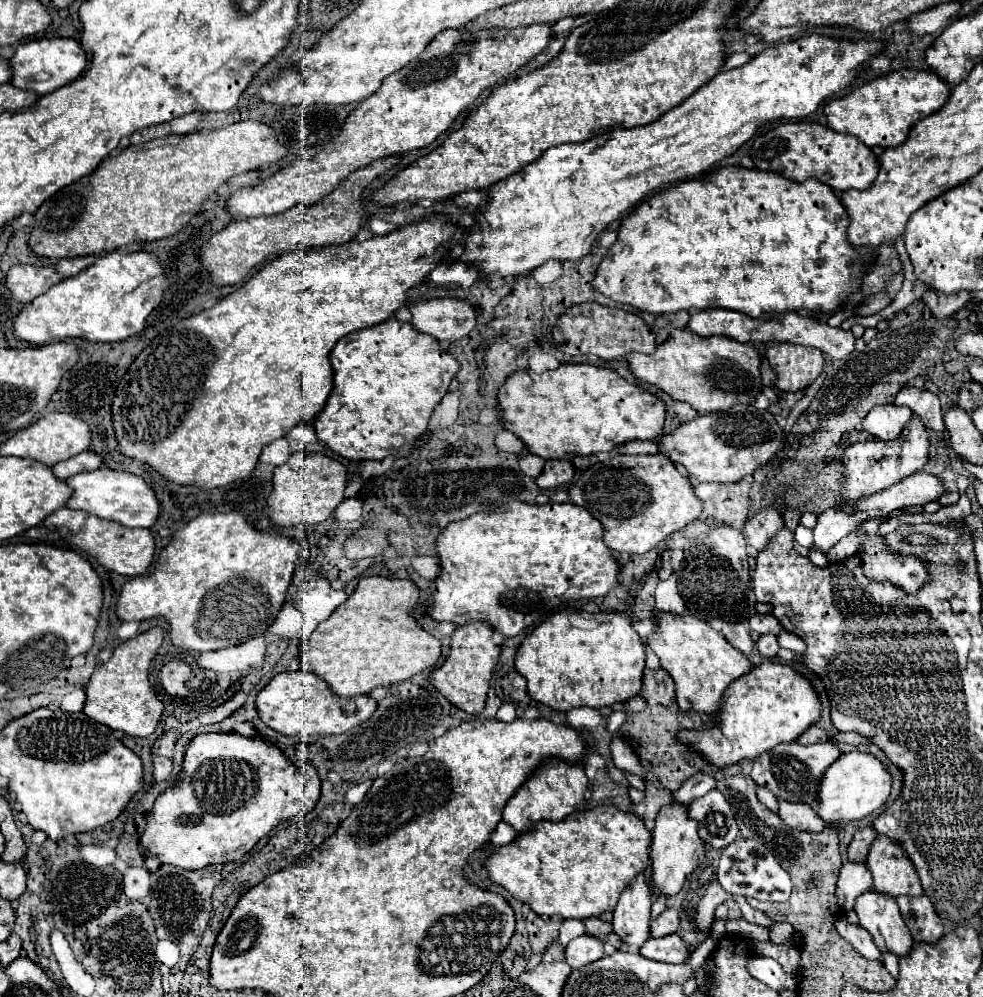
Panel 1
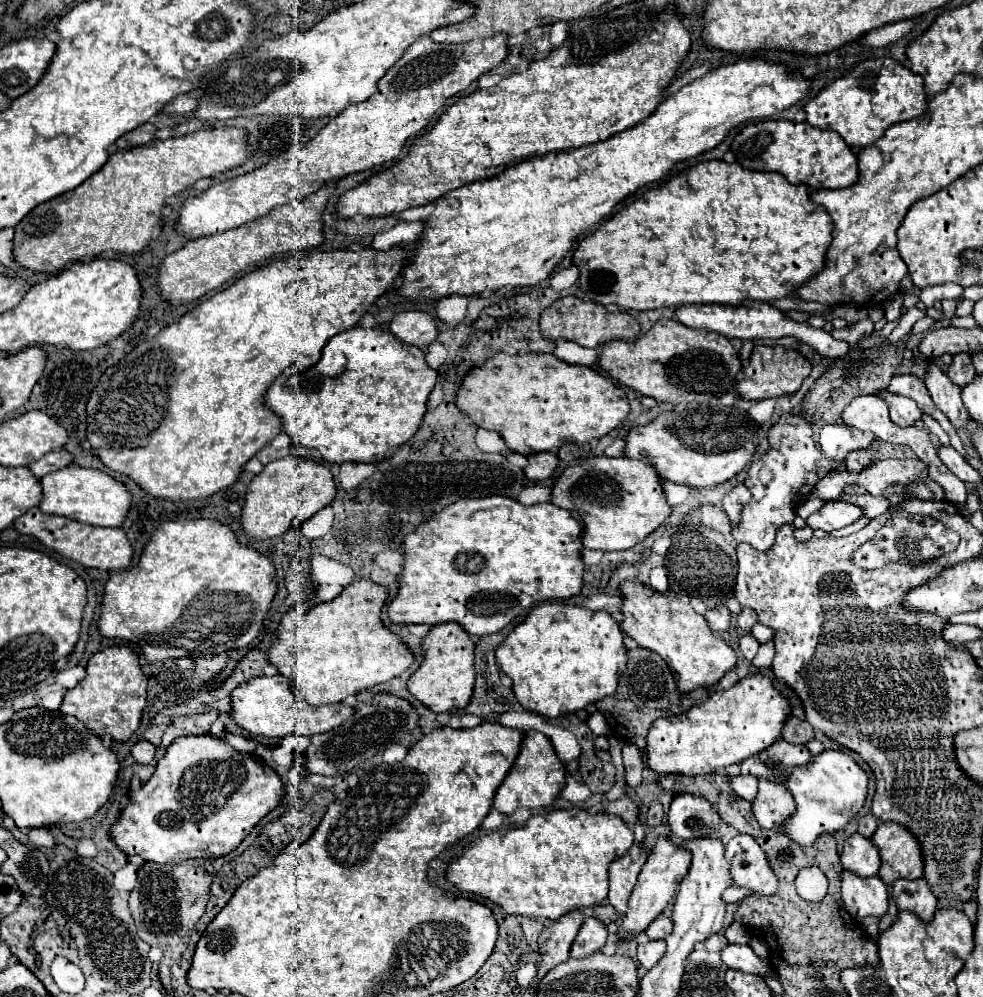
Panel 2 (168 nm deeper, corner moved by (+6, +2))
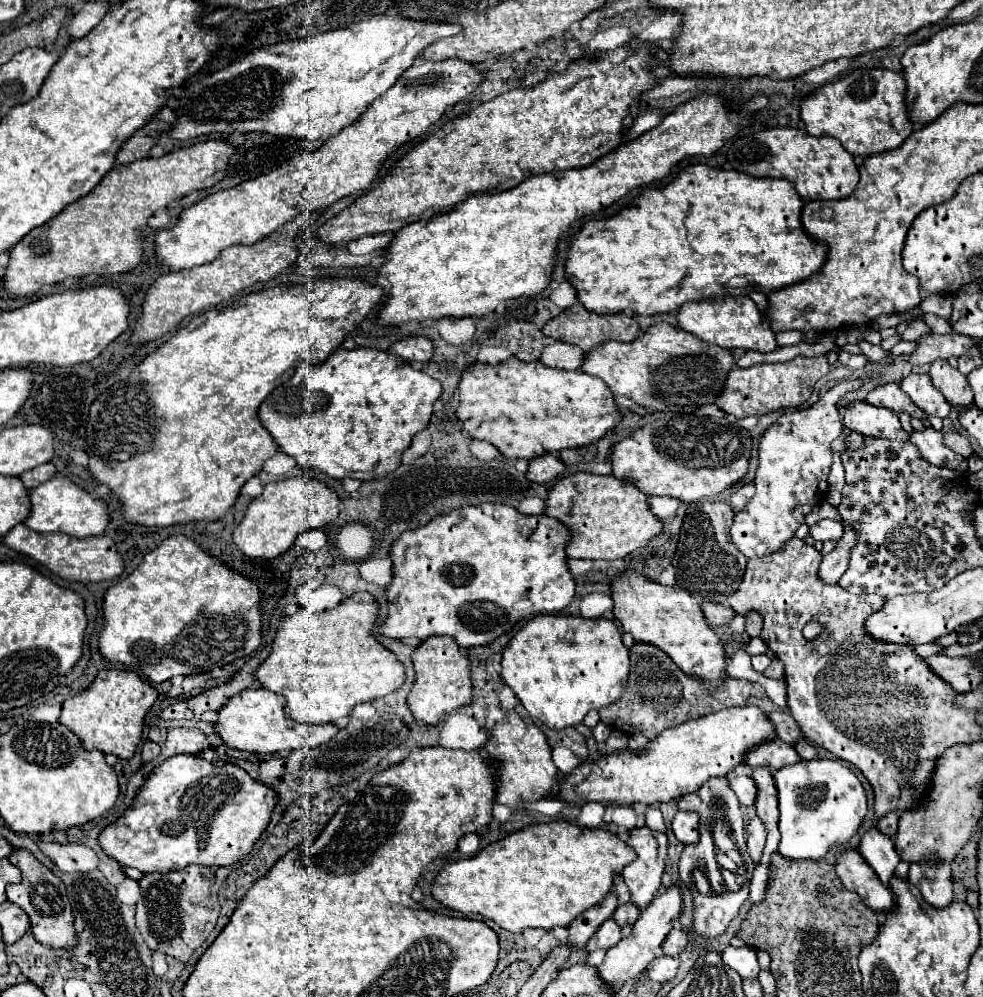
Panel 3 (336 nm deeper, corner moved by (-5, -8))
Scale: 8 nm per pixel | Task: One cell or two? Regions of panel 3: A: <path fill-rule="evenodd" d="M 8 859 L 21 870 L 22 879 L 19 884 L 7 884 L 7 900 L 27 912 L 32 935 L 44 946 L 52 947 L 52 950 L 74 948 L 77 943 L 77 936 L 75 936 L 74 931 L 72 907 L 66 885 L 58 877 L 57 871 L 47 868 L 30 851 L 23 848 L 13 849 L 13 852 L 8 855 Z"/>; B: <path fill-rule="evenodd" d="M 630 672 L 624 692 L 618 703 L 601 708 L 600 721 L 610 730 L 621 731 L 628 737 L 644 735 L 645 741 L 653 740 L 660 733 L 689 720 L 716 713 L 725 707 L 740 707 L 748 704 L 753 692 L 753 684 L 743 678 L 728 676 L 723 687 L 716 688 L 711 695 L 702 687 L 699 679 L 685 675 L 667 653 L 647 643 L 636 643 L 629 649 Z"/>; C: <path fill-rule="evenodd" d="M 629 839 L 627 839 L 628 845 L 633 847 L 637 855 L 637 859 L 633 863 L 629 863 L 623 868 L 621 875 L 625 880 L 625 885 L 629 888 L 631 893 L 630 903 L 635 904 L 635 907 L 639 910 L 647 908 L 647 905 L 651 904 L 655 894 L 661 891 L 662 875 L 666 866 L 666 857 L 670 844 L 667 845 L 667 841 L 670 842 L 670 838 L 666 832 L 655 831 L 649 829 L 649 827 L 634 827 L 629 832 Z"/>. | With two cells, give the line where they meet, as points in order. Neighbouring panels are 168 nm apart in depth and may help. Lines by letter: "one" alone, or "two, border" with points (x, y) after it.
A: one
B: one
C: one

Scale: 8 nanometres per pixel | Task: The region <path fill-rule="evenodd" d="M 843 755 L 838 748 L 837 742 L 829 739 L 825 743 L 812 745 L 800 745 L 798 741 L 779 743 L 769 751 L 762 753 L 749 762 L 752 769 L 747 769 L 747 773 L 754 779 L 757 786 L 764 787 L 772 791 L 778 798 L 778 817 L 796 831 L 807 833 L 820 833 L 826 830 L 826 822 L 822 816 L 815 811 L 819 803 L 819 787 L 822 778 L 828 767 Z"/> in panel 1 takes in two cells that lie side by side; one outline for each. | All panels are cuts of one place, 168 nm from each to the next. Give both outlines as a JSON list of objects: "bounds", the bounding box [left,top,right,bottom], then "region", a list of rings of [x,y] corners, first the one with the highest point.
[{"bounds":[747,739,843,808],"region":[[[829,739],[825,743],[800,745],[798,741],[779,743],[769,751],[762,753],[749,762],[752,769],[747,773],[754,779],[757,786],[772,791],[775,797],[790,803],[802,803],[817,808],[819,803],[819,787],[828,767],[843,755],[837,742]]]},{"bounds":[778,799,826,833],"region":[[[779,799],[778,817],[796,831],[807,833],[820,833],[826,830],[826,822],[822,816],[818,815],[815,808],[806,806],[802,803],[790,803]]]}]

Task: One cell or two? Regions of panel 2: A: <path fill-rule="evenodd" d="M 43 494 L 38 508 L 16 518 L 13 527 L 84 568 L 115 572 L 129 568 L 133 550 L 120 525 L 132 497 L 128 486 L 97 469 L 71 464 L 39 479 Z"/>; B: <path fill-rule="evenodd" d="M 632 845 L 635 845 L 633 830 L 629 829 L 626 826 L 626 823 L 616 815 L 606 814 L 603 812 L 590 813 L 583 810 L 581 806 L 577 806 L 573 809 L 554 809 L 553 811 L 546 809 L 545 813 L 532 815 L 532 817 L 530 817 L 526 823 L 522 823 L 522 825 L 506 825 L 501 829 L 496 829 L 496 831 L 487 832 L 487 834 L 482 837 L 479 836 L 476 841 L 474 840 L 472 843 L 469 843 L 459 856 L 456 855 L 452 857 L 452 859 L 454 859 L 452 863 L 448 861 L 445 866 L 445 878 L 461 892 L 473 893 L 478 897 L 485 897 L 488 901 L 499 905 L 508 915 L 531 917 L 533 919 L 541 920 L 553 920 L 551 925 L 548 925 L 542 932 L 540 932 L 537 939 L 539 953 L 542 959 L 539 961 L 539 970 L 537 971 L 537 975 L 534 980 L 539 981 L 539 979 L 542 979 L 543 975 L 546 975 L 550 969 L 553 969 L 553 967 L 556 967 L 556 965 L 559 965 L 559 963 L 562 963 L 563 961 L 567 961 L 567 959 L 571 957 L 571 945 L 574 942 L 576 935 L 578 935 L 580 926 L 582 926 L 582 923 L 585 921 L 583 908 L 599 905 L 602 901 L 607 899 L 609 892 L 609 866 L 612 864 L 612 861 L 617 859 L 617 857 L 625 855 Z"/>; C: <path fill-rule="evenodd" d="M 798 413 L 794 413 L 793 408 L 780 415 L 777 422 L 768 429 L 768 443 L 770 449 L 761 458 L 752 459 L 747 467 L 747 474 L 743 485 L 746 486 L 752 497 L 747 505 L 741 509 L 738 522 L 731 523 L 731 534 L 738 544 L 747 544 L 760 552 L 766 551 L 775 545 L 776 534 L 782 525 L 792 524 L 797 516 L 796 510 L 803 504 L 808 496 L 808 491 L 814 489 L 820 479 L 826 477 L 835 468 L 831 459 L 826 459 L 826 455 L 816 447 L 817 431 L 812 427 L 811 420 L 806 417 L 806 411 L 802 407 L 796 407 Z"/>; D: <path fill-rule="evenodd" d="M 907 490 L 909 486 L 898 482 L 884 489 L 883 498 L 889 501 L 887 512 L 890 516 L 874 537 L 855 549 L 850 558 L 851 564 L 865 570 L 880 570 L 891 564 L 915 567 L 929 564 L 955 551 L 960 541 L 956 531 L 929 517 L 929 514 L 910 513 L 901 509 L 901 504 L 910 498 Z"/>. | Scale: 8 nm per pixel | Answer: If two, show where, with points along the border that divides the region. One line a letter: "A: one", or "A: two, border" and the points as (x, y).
A: two, border (36, 509), (42, 513), (59, 514), (93, 526), (119, 527)
B: two, border (582, 910), (577, 907), (553, 920)
C: one
D: one

